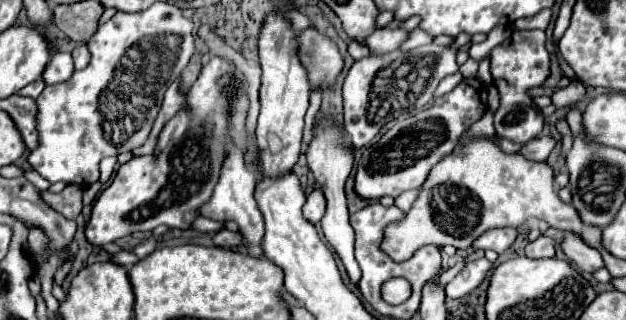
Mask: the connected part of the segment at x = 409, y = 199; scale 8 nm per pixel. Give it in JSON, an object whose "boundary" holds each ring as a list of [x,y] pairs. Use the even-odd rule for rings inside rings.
{"boundary":[[[420,188],[410,190],[410,192],[404,192],[404,194],[402,194],[402,196],[398,196],[394,202],[396,202],[396,206],[398,206],[402,212],[408,212],[408,210],[412,208],[412,204],[416,202],[418,194],[420,194]]]}

